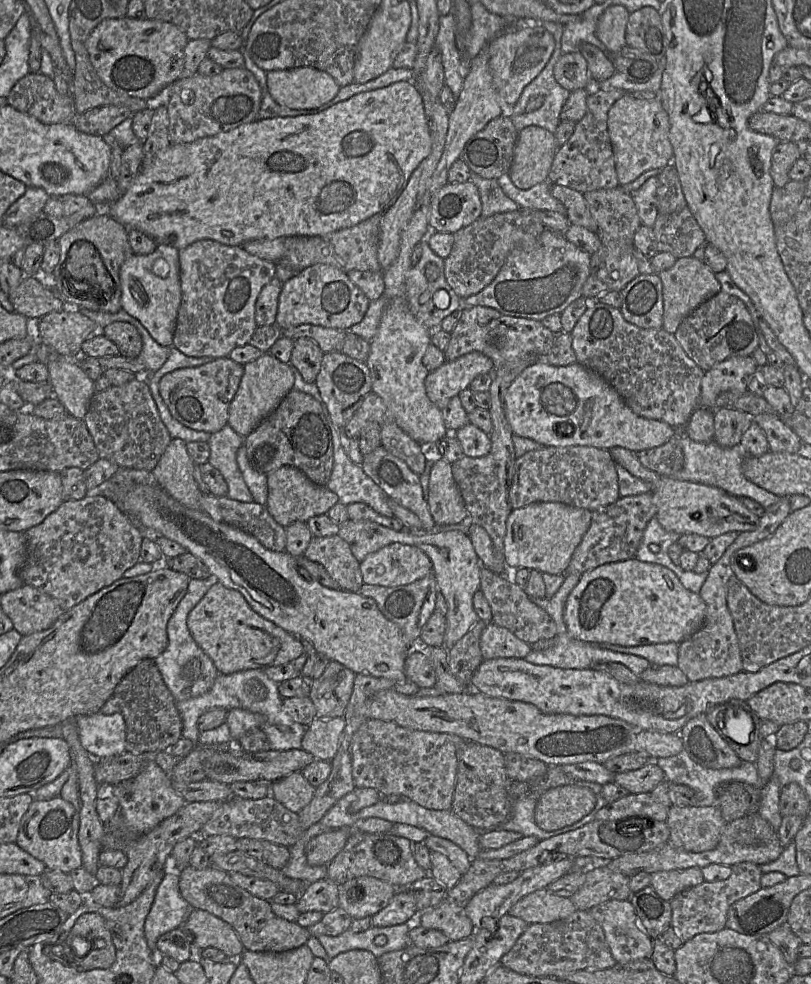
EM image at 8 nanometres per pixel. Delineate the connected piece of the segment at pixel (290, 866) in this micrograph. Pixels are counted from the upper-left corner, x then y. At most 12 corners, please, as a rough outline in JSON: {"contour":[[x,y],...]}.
{"contour":[[321,821],[288,847],[281,869],[287,877],[314,883],[327,877],[328,865],[311,866],[305,848],[317,835],[334,829]]}

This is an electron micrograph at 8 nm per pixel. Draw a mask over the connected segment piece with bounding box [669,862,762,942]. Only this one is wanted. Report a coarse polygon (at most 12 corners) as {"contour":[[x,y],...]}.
{"contour":[[760,866],[731,867],[669,903],[683,942],[726,928],[729,908],[761,888]]}

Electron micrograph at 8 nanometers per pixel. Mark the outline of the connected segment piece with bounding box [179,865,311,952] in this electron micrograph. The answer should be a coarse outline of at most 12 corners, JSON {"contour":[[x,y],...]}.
{"contour":[[214,865],[179,870],[191,908],[230,924],[245,950],[284,952],[307,928]]}

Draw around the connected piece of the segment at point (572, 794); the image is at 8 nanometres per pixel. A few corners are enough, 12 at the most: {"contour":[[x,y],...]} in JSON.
{"contour":[[549,789],[537,801],[536,825],[552,832],[596,806],[592,790]]}

